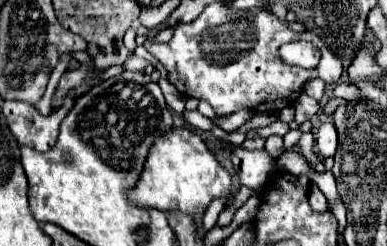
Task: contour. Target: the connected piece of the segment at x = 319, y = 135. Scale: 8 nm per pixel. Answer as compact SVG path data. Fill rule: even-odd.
M326 122L318 128L316 132L316 148L318 148L318 154L322 158L328 158L328 156L334 156L336 152L336 144L338 144L338 138L336 138L336 128L334 124Z

